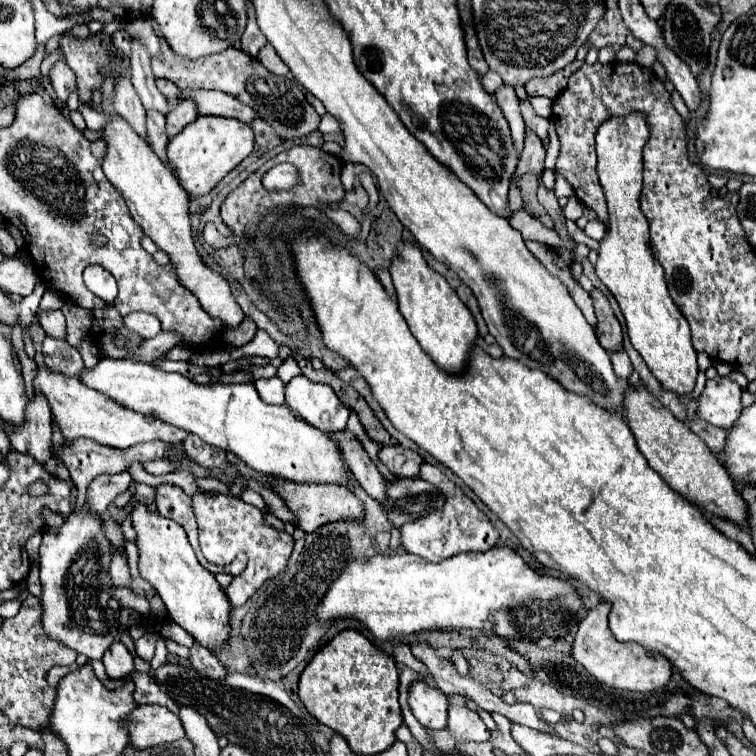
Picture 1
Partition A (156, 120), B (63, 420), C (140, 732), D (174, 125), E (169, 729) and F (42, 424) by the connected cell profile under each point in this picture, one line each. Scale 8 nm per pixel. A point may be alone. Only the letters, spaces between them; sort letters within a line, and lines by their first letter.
A
B
C E
D
F

